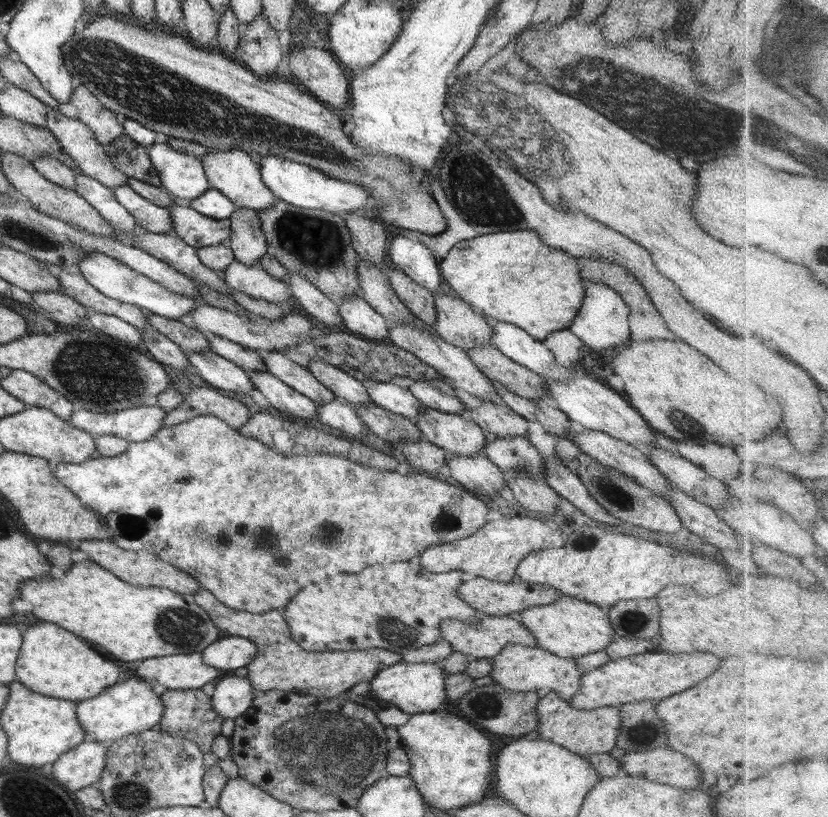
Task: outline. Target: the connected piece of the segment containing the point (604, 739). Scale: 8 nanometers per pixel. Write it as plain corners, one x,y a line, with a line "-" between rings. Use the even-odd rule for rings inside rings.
544,692
536,704
538,731
540,738
562,746
580,756
596,753
610,753
616,746
616,738
620,734
622,718
620,705
595,708
595,710
579,710
572,707
569,700
561,698
556,692

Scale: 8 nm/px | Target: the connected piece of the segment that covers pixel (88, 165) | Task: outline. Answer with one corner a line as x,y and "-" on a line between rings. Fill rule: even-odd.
49,108
48,113
46,113
46,128
60,142
62,150
74,160
74,164
78,166
78,170
82,170
82,174
94,180
99,180
111,189
118,185
128,185
129,177
114,166
114,163
112,163
112,160
106,154
105,146
96,140
94,132
82,121
66,117
58,109

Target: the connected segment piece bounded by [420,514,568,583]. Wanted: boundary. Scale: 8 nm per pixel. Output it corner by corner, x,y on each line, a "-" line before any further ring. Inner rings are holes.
518,514
499,517
494,515
474,534
466,538
438,544
422,551
422,567
430,572
463,570
463,580
487,578
507,583
515,579
521,560
532,552
548,548
562,548
568,535
559,525
538,517
521,517

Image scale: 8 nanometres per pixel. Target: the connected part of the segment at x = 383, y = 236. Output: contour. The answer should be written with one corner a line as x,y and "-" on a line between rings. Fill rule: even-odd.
355,212
342,216
351,233
351,244
358,253
359,262
378,263
388,267
387,246
390,240
379,221
362,218

